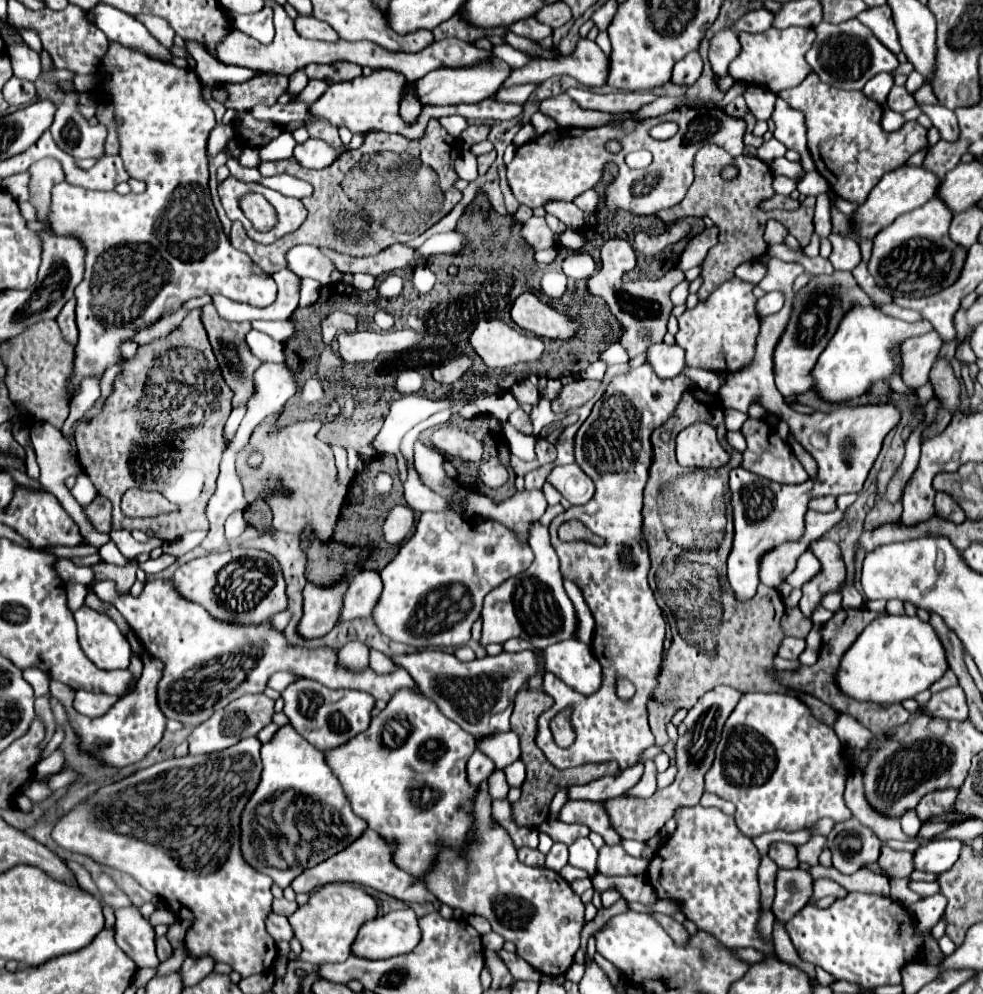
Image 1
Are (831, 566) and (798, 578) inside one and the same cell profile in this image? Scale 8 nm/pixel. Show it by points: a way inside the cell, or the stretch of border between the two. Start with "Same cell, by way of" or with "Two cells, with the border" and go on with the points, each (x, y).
Two cells, with the border (801, 589), (808, 581), (819, 575), (822, 570), (820, 560), (812, 553)

